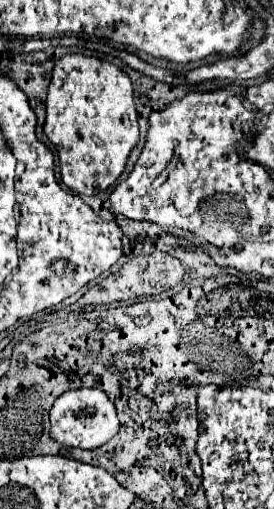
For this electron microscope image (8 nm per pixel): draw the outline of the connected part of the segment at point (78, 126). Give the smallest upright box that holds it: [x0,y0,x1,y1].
[43,55,139,195]

